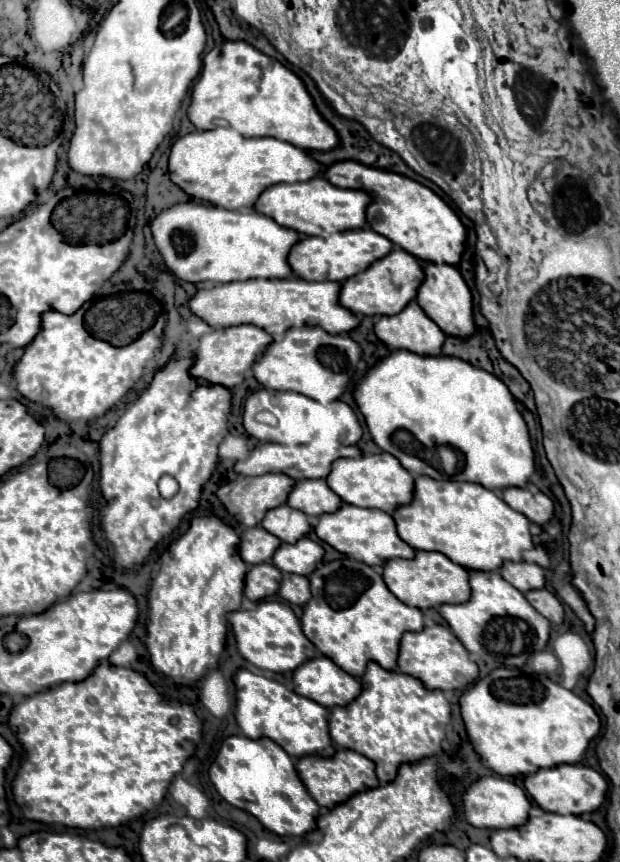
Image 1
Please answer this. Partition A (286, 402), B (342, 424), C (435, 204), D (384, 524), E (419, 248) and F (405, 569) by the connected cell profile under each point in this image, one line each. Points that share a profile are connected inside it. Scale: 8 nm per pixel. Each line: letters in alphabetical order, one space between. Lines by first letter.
A B
C E
D
F

